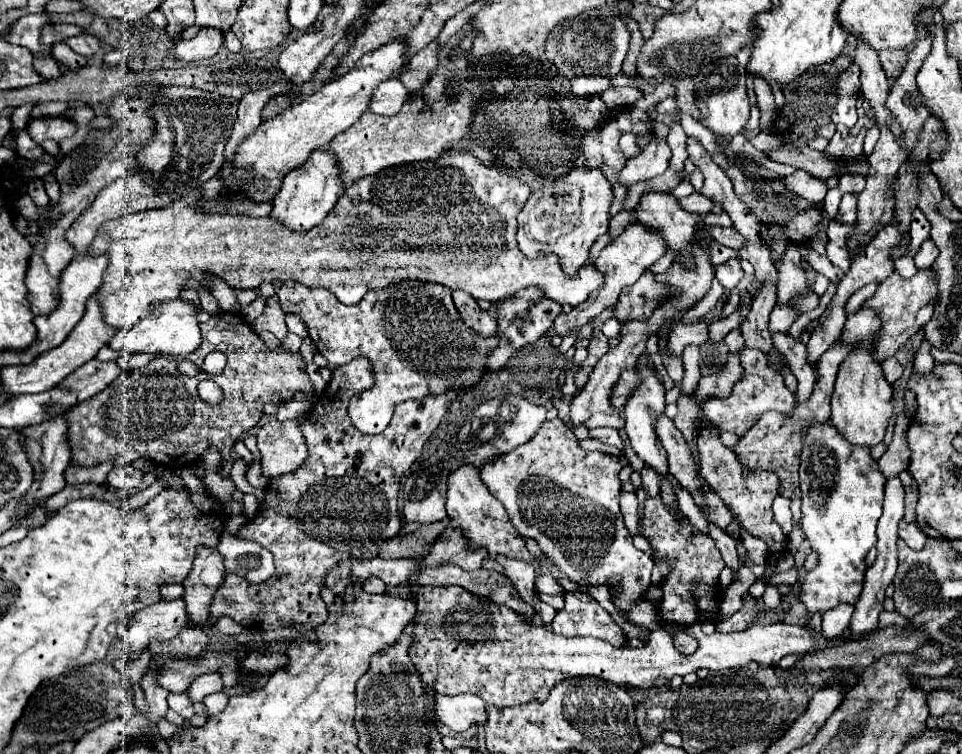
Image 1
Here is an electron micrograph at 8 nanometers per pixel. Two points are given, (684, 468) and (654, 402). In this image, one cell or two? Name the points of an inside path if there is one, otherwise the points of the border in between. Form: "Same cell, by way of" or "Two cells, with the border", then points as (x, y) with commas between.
Two cells, with the border (665, 413), (660, 414), (655, 419), (654, 430), (658, 440), (667, 452), (669, 473)

